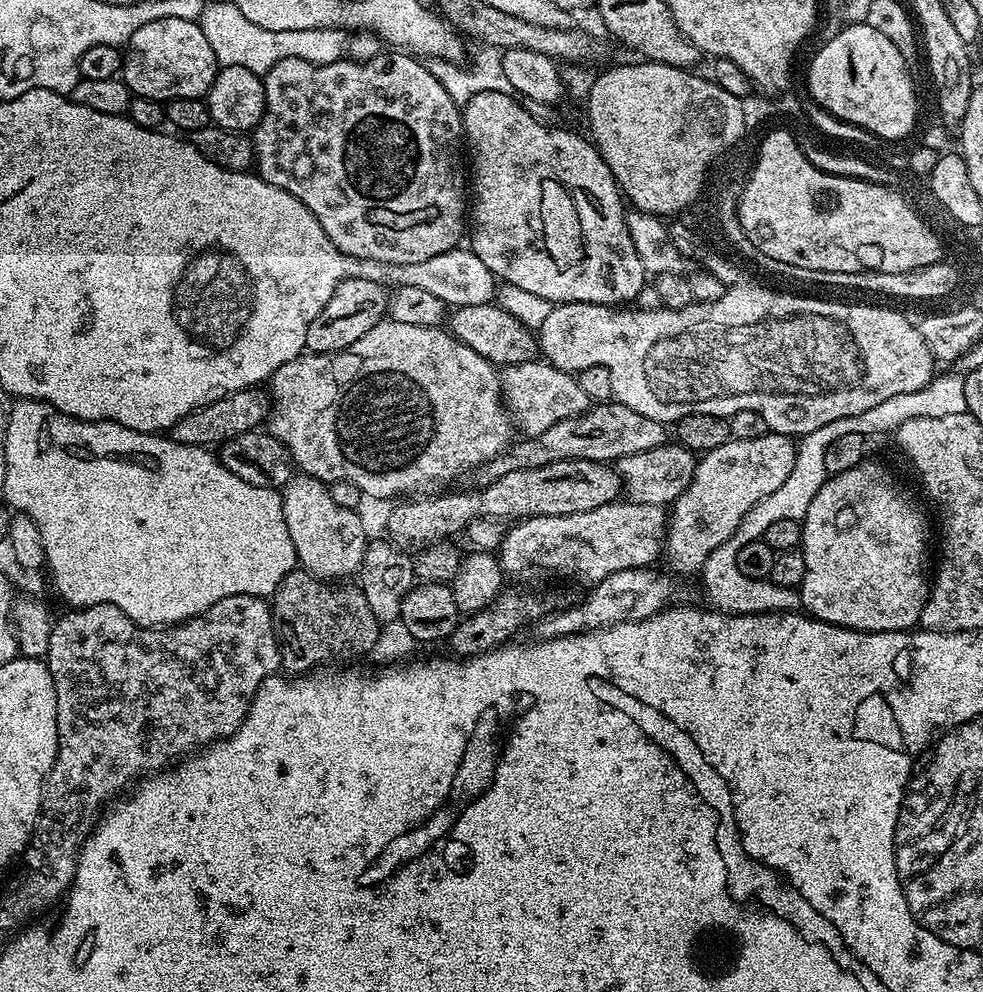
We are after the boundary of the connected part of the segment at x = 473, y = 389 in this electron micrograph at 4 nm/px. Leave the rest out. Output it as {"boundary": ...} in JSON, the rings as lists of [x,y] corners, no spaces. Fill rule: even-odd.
{"boundary":[[[387,318],[379,320],[374,327],[366,330],[366,334],[362,334],[362,338],[358,338],[358,342],[350,342],[350,346],[340,352],[308,352],[278,366],[270,381],[270,411],[266,428],[274,438],[278,438],[278,442],[282,442],[282,446],[286,446],[286,450],[292,455],[293,465],[303,475],[323,480],[327,485],[350,482],[358,486],[358,490],[365,497],[373,496],[376,500],[424,494],[432,490],[427,488],[432,488],[435,484],[448,484],[455,476],[460,476],[471,468],[472,471],[479,469],[481,464],[487,464],[495,456],[501,456],[508,451],[514,440],[514,421],[500,395],[500,372],[497,365],[482,358],[482,354],[474,354],[470,346],[463,344],[443,327],[410,326],[406,322],[394,322]]]}

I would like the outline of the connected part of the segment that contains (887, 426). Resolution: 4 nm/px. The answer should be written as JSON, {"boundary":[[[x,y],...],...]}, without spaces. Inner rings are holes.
{"boundary":[[[948,372],[945,376],[933,375],[931,382],[922,386],[922,390],[914,390],[914,394],[894,394],[894,398],[886,398],[878,402],[878,406],[870,406],[870,410],[862,410],[862,414],[850,414],[850,418],[838,418],[838,422],[826,422],[826,426],[818,426],[818,430],[799,437],[796,461],[794,470],[790,470],[790,478],[786,478],[786,482],[782,482],[782,486],[778,486],[774,494],[762,498],[762,502],[751,508],[746,518],[742,518],[740,529],[708,555],[703,571],[708,572],[708,596],[713,600],[711,603],[717,609],[727,609],[732,614],[797,611],[797,593],[791,588],[779,588],[777,584],[771,582],[763,585],[764,597],[760,600],[761,581],[746,578],[738,570],[736,565],[738,550],[742,550],[746,542],[763,538],[766,529],[773,522],[782,522],[782,518],[803,521],[806,510],[810,510],[810,502],[814,502],[814,494],[818,494],[818,490],[822,490],[824,485],[826,473],[822,458],[830,447],[830,442],[834,442],[834,438],[855,432],[871,434],[873,437],[884,436],[887,432],[888,435],[895,433],[896,428],[902,426],[902,422],[910,422],[910,418],[942,418],[945,414],[967,412],[964,376],[953,372]]]}

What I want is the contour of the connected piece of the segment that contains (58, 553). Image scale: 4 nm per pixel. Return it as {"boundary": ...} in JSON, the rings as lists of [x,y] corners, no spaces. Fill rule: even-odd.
{"boundary":[[[17,399],[8,409],[6,438],[2,442],[2,458],[6,462],[6,478],[2,481],[3,499],[8,508],[24,512],[38,526],[42,534],[44,559],[47,571],[52,571],[52,580],[60,591],[62,599],[73,609],[89,608],[99,604],[113,604],[122,610],[135,624],[145,626],[171,626],[202,614],[214,602],[230,598],[234,594],[271,597],[277,586],[297,567],[298,561],[294,542],[290,542],[290,530],[286,530],[284,501],[275,488],[250,486],[230,474],[226,466],[220,464],[220,457],[207,447],[186,446],[174,442],[167,435],[130,430],[113,420],[76,420],[73,416],[60,412],[45,400]]]}

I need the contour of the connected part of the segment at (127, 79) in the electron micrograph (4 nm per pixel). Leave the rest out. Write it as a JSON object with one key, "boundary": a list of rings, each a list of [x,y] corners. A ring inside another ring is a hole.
{"boundary":[[[157,18],[155,22],[146,22],[146,26],[141,26],[129,38],[124,52],[122,79],[133,97],[154,98],[161,102],[178,98],[199,100],[207,97],[217,71],[214,50],[210,50],[210,42],[206,42],[206,34],[202,34],[197,21],[186,18]]]}

